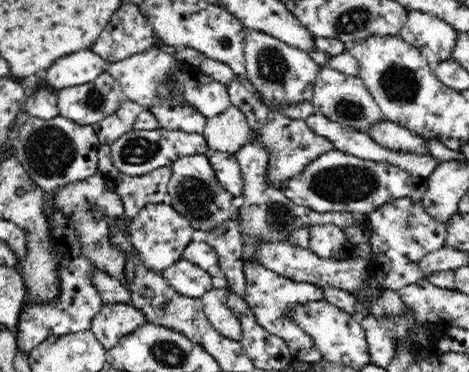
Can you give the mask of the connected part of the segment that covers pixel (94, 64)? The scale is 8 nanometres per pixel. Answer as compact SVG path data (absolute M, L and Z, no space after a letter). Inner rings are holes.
M90 48L56 60L56 64L52 64L46 72L46 82L56 90L76 87L88 84L106 70L108 62Z

